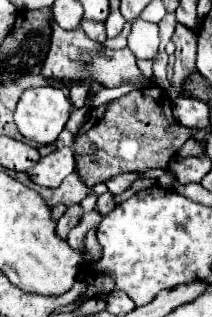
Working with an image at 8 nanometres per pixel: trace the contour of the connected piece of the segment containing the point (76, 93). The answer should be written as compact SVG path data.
M72 82L68 88L70 88L70 98L74 100L74 108L80 108L88 94L88 82Z

